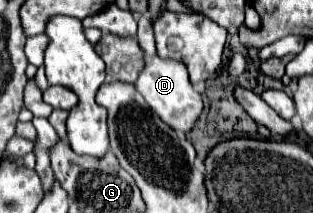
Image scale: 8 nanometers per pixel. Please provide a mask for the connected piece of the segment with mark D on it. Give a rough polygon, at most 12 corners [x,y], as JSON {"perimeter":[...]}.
{"perimeter":[[145,57],[135,89],[189,133],[203,111],[185,63]]}

